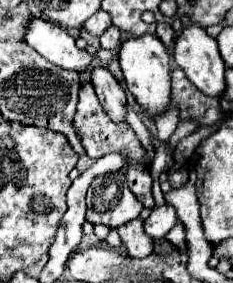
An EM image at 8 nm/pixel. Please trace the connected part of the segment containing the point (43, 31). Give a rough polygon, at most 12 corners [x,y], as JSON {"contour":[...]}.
{"contour":[[32,19],[24,39],[50,63],[84,73],[94,57],[54,23]]}

